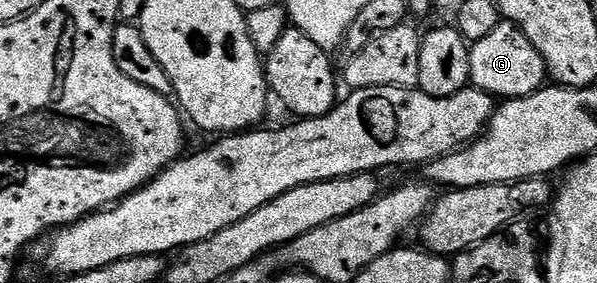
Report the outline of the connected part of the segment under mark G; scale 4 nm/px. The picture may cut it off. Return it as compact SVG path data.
M504 20L487 36L487 40L472 43L469 52L469 81L478 90L492 94L494 99L522 98L542 89L547 82L547 71L543 56L511 22Z

